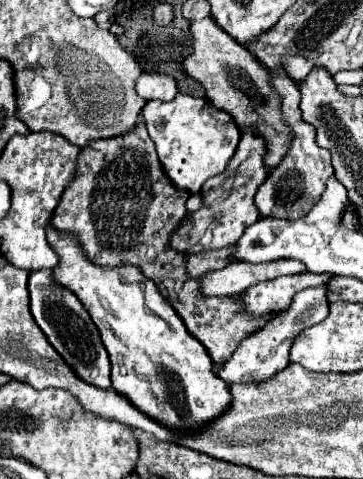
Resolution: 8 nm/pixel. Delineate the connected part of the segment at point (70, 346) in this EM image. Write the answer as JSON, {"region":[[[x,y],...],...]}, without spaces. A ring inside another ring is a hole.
{"region":[[[38,270],[38,272],[30,272],[28,278],[30,310],[36,324],[46,334],[48,342],[56,348],[56,352],[72,366],[72,370],[84,382],[94,384],[98,388],[110,388],[110,360],[94,322],[90,320],[82,302],[70,290],[54,284],[50,276],[52,276],[50,270]]]}

